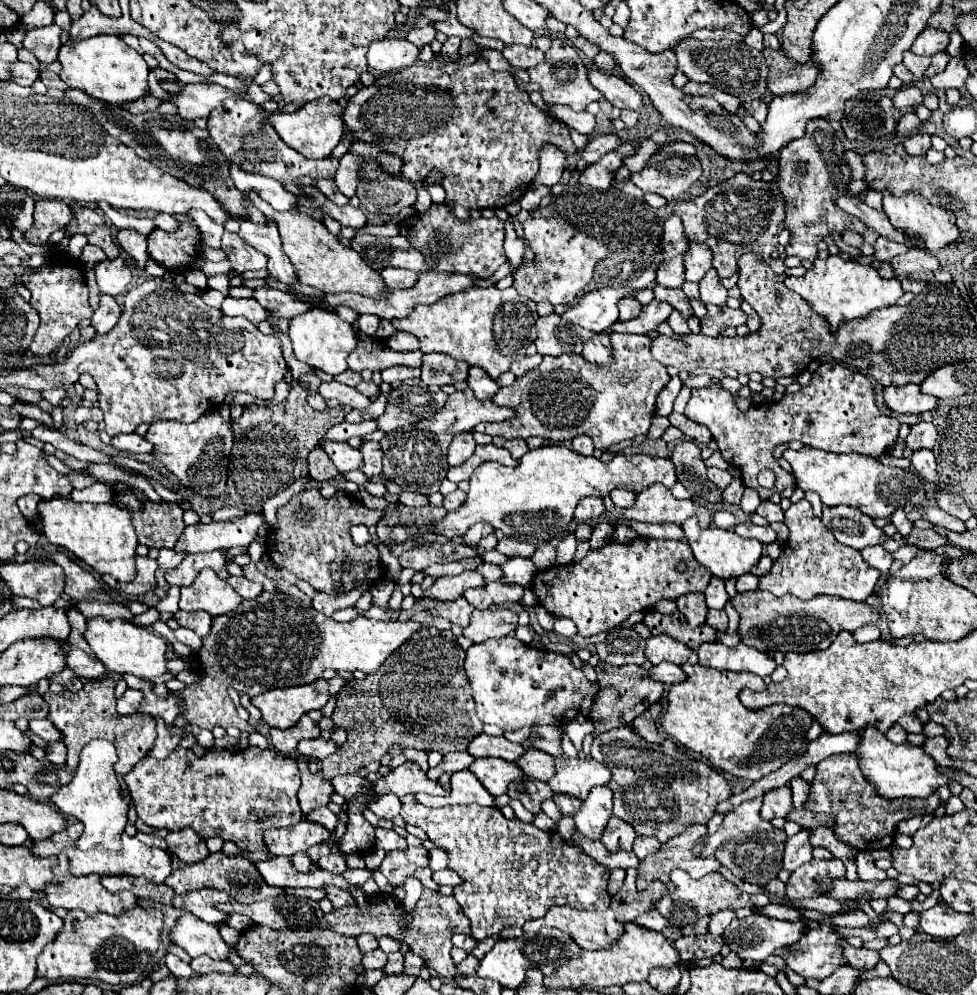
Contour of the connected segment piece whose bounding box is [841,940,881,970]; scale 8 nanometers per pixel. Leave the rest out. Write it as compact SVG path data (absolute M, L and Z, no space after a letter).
M845 940L841 942L841 946L845 950L845 958L847 958L849 966L853 966L853 968L873 970L877 966L877 962L881 960L879 952L873 952L873 950L867 950L867 948L853 948Z

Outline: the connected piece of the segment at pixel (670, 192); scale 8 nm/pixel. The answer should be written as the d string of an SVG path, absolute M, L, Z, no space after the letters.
M659 152L649 158L649 164L641 172L631 174L631 182L643 192L653 192L665 196L667 200L675 200L699 180L701 172L701 162L695 156Z

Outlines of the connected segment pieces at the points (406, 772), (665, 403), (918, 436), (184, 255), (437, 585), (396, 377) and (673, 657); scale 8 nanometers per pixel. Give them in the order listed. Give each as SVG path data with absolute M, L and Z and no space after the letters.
M405 762L405 764L397 766L387 776L373 782L371 790L375 794L391 792L399 798L405 794L417 794L417 792L427 792L427 794L437 794L437 796L445 794L445 790L437 782L431 782L415 762Z
M675 376L675 378L671 378L671 382L667 384L667 388L659 394L659 398L657 398L657 414L659 414L659 416L669 416L669 414L673 412L673 402L675 402L681 386L683 386L681 378Z
M919 422L911 426L911 432L907 436L907 446L911 450L921 450L921 448L933 448L937 440L937 428L929 422Z
M183 224L177 232L155 228L147 236L147 252L155 262L163 264L171 272L177 272L179 268L191 268L199 258L199 242L199 232L189 224Z
M475 570L457 574L457 576L441 576L441 578L435 578L435 582L431 584L431 596L441 602L447 602L463 596L465 590L479 588L483 584L485 584L483 576Z
M393 366L381 372L383 382L391 384L391 382L403 382L407 378L417 378L419 376L419 368L405 368L405 366Z
M659 634L659 636L651 636L647 640L645 646L645 658L651 664L659 664L659 662L673 662L673 664L695 664L697 662L697 654L687 648L685 644L669 638L667 634Z

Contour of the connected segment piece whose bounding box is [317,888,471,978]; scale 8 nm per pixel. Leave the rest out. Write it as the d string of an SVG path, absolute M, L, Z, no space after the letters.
M423 888L423 894L417 900L417 906L411 912L409 920L403 918L403 904L395 896L387 896L383 892L377 892L377 894L369 896L367 902L369 902L367 910L361 910L359 906L345 906L345 908L331 910L329 914L323 914L323 918L319 918L317 926L319 928L331 928L339 934L353 936L353 938L357 938L363 932L369 932L375 938L391 936L391 938L407 944L411 952L421 956L425 966L429 970L433 970L437 976L441 976L441 978L453 978L455 976L457 968L455 968L451 954L449 954L451 952L451 936L455 932L469 934L471 928L469 928L469 918L465 918L463 910L459 908L459 904L453 896L443 896L437 890Z

